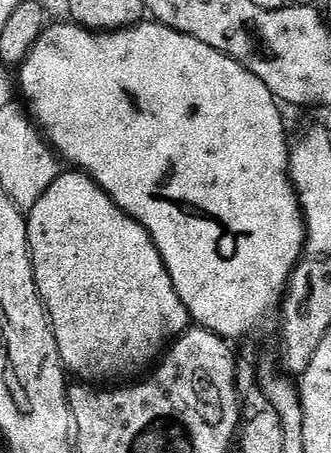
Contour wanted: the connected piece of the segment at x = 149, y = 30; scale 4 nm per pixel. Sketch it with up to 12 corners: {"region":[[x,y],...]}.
{"region":[[155,21],[45,26],[18,91],[193,324],[277,314],[282,107]]}

